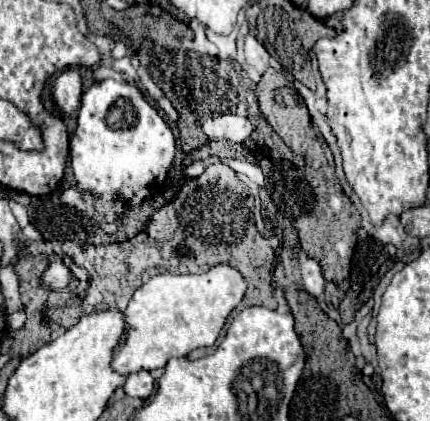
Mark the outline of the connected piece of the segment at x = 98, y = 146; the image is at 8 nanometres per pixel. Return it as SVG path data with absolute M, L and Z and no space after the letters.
M104 79L104 81L96 81L84 95L82 95L82 105L78 109L78 127L74 131L74 137L70 141L70 155L72 155L72 171L74 171L74 177L76 177L76 183L78 183L78 191L84 193L84 197L90 197L90 195L98 195L98 199L94 201L94 207L98 213L104 215L106 221L114 221L118 219L122 213L124 213L124 203L130 203L130 205L140 205L144 201L144 197L152 195L156 187L160 187L172 167L172 161L174 161L174 153L176 153L176 139L174 139L174 133L170 131L170 127L166 125L166 121L156 113L156 109L146 101L146 97L142 95L142 91L136 87L136 85L130 85L126 81L116 81L116 79Z

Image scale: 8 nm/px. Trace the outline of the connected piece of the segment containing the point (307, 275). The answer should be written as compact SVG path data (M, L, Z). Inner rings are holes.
M302 257L300 261L300 271L302 271L302 283L304 283L304 289L318 297L324 293L324 277L322 277L322 269L320 269L320 263L310 259L310 257Z

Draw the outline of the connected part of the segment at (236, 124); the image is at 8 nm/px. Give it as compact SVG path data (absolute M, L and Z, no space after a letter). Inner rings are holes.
M222 115L222 117L212 117L204 121L202 131L208 139L226 139L226 141L242 143L246 137L250 137L254 127L246 117Z

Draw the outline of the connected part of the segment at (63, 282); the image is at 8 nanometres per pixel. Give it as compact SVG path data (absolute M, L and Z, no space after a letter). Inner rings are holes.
M52 261L46 275L44 275L44 283L50 285L52 289L58 287L66 287L70 283L70 269L64 265L64 261Z

